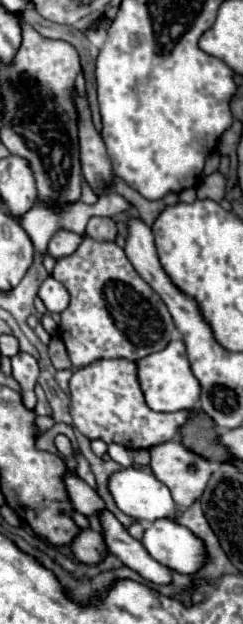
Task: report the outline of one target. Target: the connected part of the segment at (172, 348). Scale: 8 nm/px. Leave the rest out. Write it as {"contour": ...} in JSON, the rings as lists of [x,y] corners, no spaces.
{"contour":[[[173,340],[163,352],[151,354],[151,356],[139,360],[137,364],[139,364],[141,390],[145,394],[149,408],[153,408],[157,412],[177,412],[177,410],[193,408],[193,404],[199,400],[201,384],[189,368],[189,360],[187,360],[183,342]]]}

